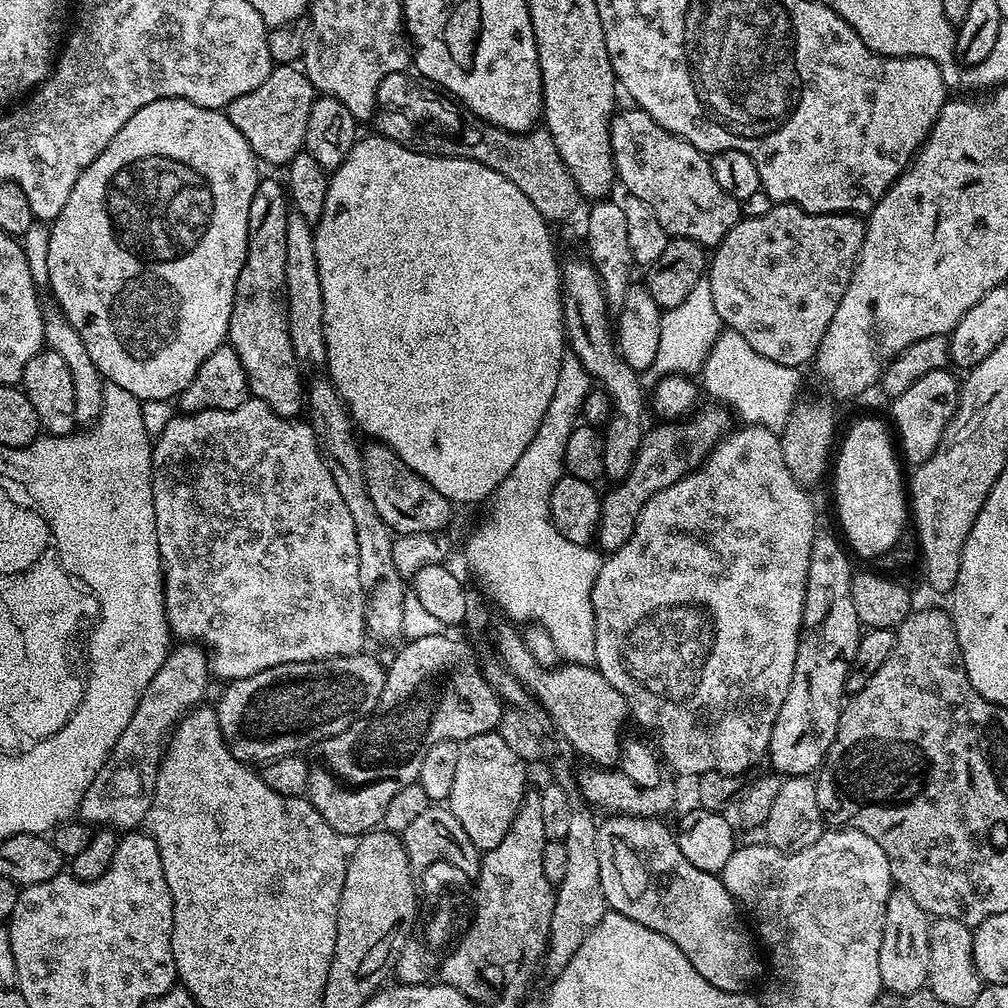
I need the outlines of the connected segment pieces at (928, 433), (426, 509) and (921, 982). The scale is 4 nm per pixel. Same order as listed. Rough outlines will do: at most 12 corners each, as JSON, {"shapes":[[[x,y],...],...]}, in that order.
{"shapes":[[[943,368],[891,401],[903,459],[934,454],[960,402]],[[379,442],[366,490],[396,534],[443,533],[454,505]],[[893,887],[886,898],[881,985],[914,994],[928,984],[933,921]]]}

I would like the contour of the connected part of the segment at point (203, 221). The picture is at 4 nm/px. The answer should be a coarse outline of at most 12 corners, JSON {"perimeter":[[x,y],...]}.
{"perimeter":[[139,108],[50,224],[107,383],[179,397],[227,341],[256,155]]}

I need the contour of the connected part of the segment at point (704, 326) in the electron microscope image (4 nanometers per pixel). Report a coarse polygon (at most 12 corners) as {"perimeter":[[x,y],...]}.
{"perimeter":[[708,278],[661,315],[657,357],[640,376],[702,370],[722,331]]}

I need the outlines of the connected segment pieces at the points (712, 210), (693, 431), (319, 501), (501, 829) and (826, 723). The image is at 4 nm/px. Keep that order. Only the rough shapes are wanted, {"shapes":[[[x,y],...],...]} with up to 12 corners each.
{"shapes":[[[641,108],[613,115],[623,191],[669,237],[715,246],[741,220],[711,159]],[[708,402],[645,431],[603,493],[595,543],[626,546],[654,494],[696,471],[733,427]],[[250,398],[152,446],[168,628],[224,682],[355,656],[354,518]],[[499,731],[461,743],[446,804],[476,848],[506,838],[529,787]],[[845,545],[810,550],[794,678],[766,757],[828,756],[862,635]]]}

